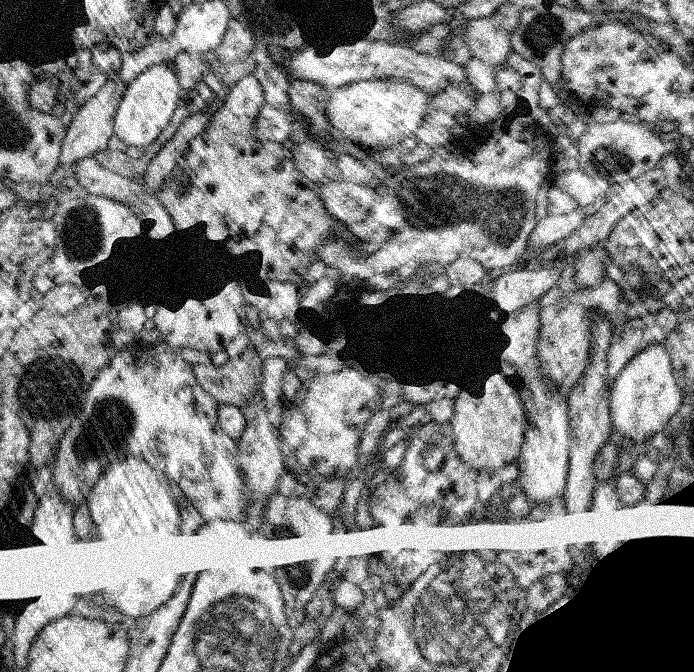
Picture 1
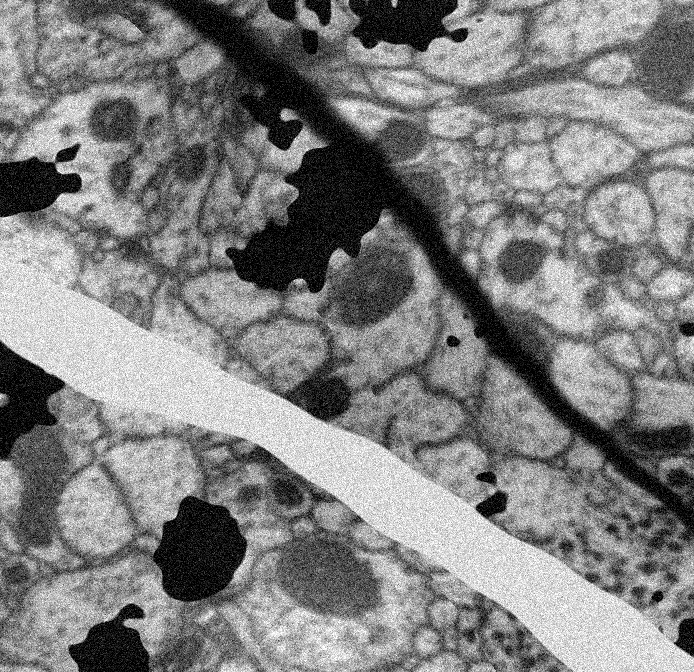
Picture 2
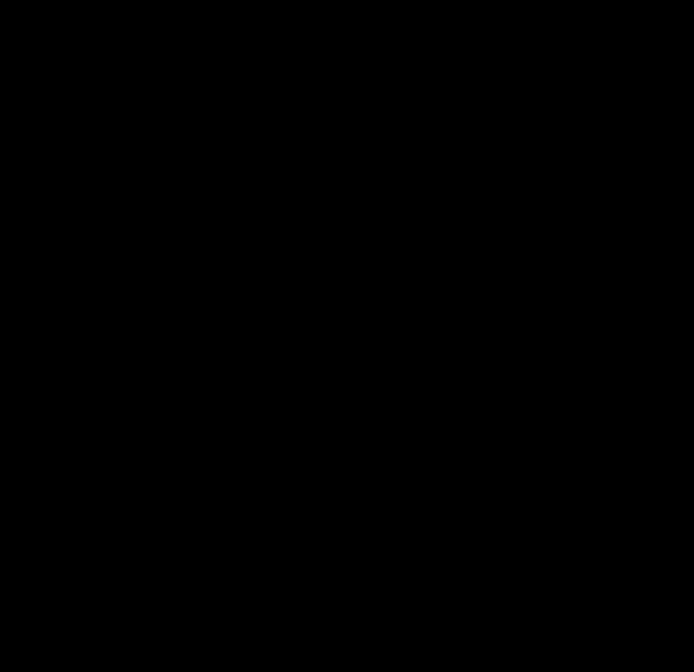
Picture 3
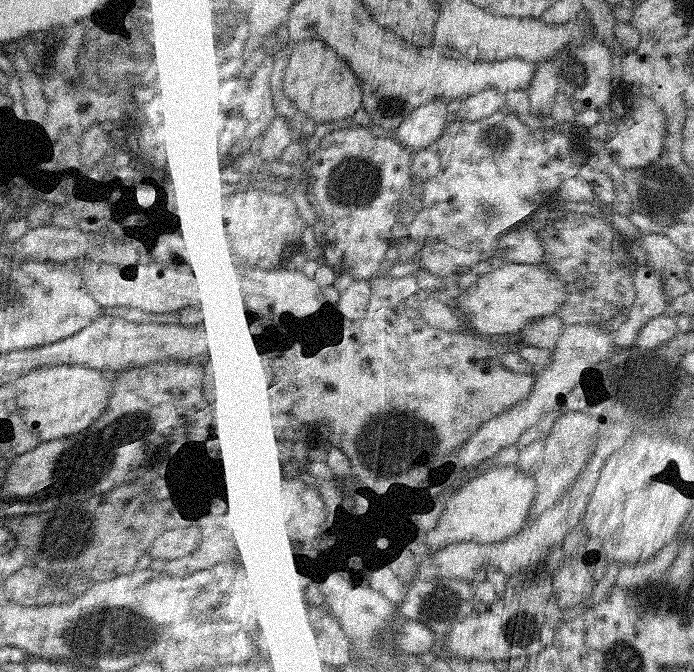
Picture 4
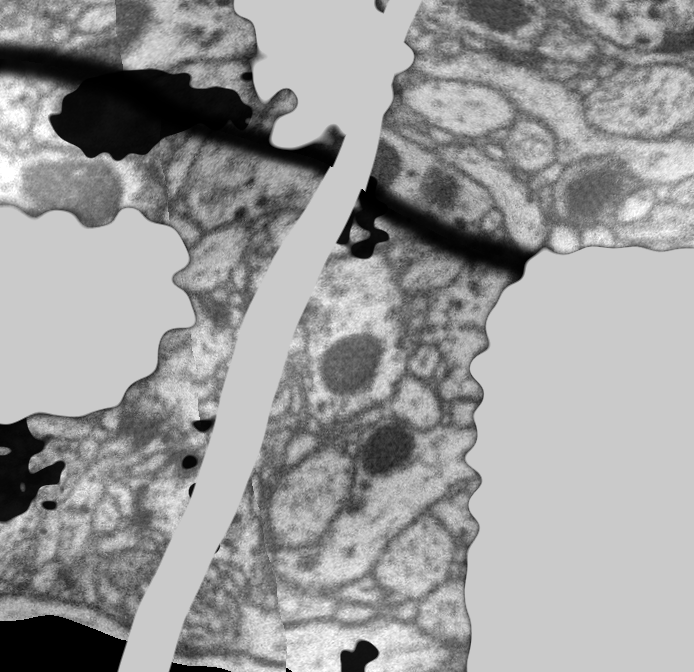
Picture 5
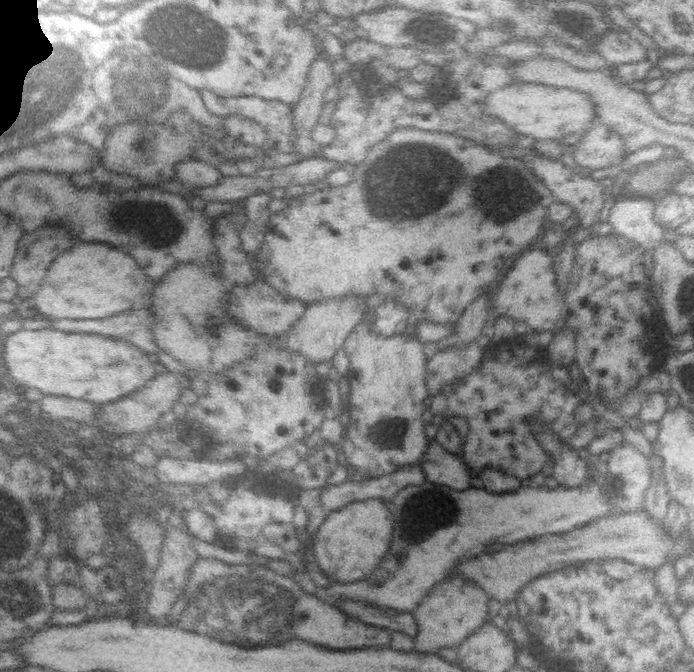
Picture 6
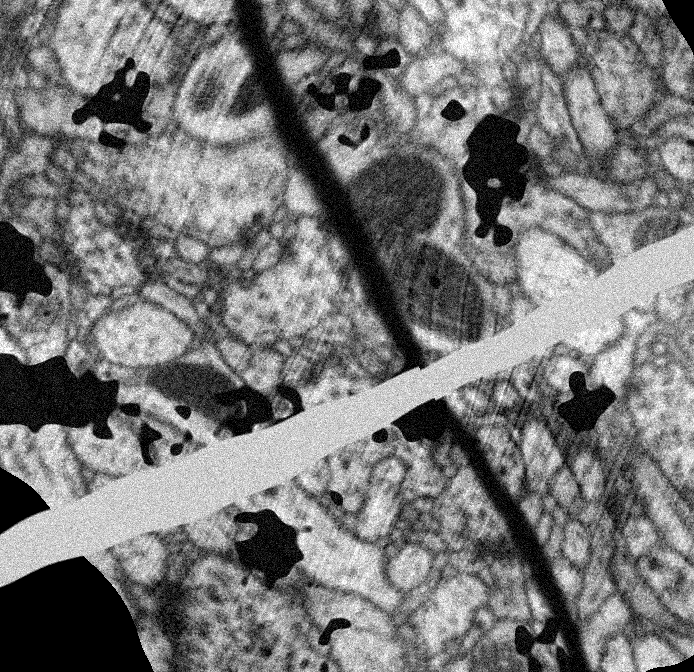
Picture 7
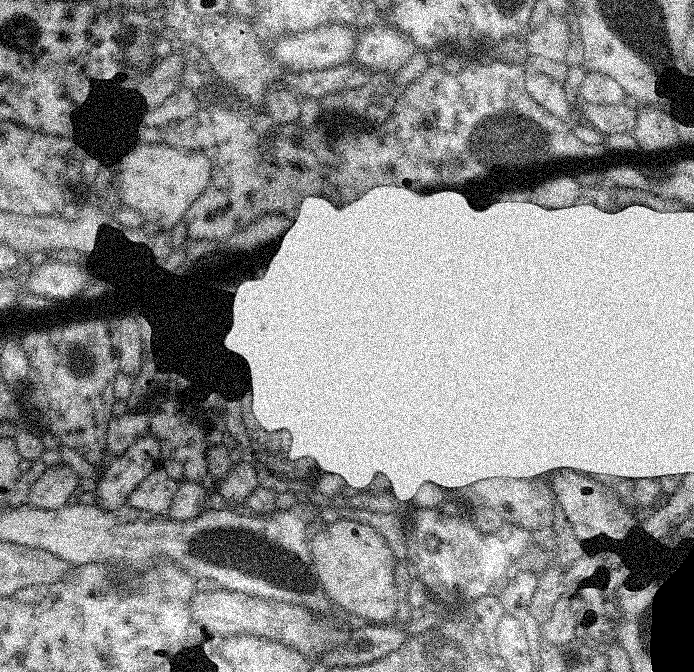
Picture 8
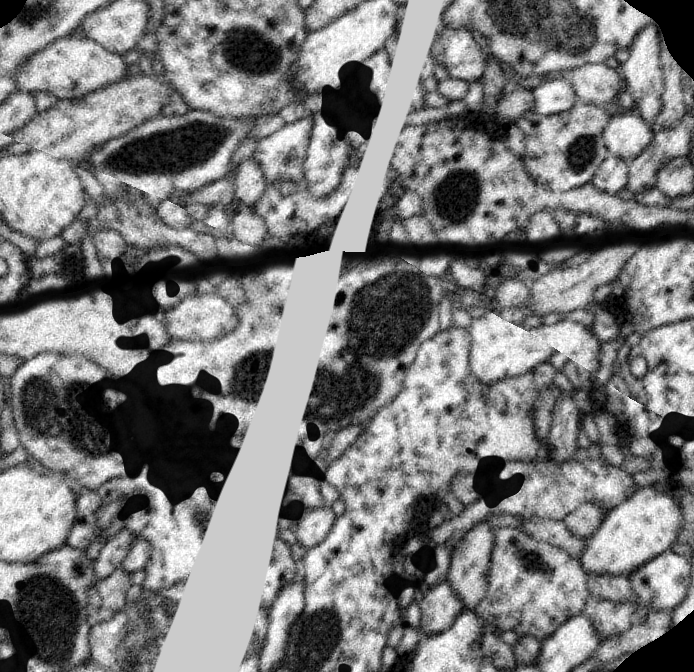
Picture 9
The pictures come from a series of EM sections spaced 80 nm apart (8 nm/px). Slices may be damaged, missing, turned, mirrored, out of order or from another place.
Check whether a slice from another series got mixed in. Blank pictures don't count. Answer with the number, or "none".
2

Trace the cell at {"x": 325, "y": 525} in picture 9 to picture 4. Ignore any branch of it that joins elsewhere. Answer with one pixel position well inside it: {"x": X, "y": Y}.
{"x": 171, "y": 545}

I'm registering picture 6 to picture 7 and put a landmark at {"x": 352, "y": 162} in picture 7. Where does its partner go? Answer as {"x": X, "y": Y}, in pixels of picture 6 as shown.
{"x": 346, "y": 206}

